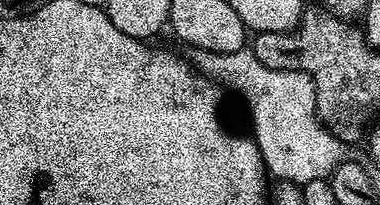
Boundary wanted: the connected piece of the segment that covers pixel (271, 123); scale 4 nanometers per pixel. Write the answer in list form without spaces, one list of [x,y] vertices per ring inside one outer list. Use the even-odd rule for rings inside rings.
[[[249,46],[241,47],[236,53],[216,53],[192,47],[188,51],[188,59],[195,71],[209,75],[223,88],[231,87],[236,94],[242,95],[247,109],[250,110],[250,123],[254,126],[254,131],[252,130],[254,144],[260,149],[262,163],[265,164],[267,172],[273,178],[275,175],[275,180],[301,185],[317,179],[329,179],[331,173],[347,158],[347,144],[342,143],[327,127],[324,127],[318,117],[316,89],[307,71],[268,69],[254,56]]]

